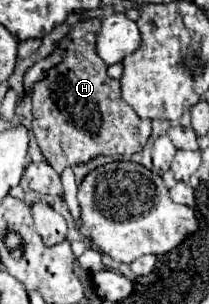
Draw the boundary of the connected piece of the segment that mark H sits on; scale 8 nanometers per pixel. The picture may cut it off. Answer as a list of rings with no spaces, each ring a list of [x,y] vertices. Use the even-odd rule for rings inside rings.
[[[85,19],[73,25],[73,29],[55,45],[55,49],[63,51],[63,61],[55,65],[53,69],[43,73],[43,79],[39,79],[33,85],[33,133],[35,139],[47,159],[47,163],[61,175],[63,169],[75,167],[75,165],[85,165],[87,161],[105,155],[105,157],[115,157],[115,155],[135,155],[139,153],[149,135],[151,135],[151,121],[141,119],[127,103],[121,99],[121,89],[119,81],[107,77],[107,65],[97,57],[95,53],[95,35],[101,29],[101,21],[95,19]]]

